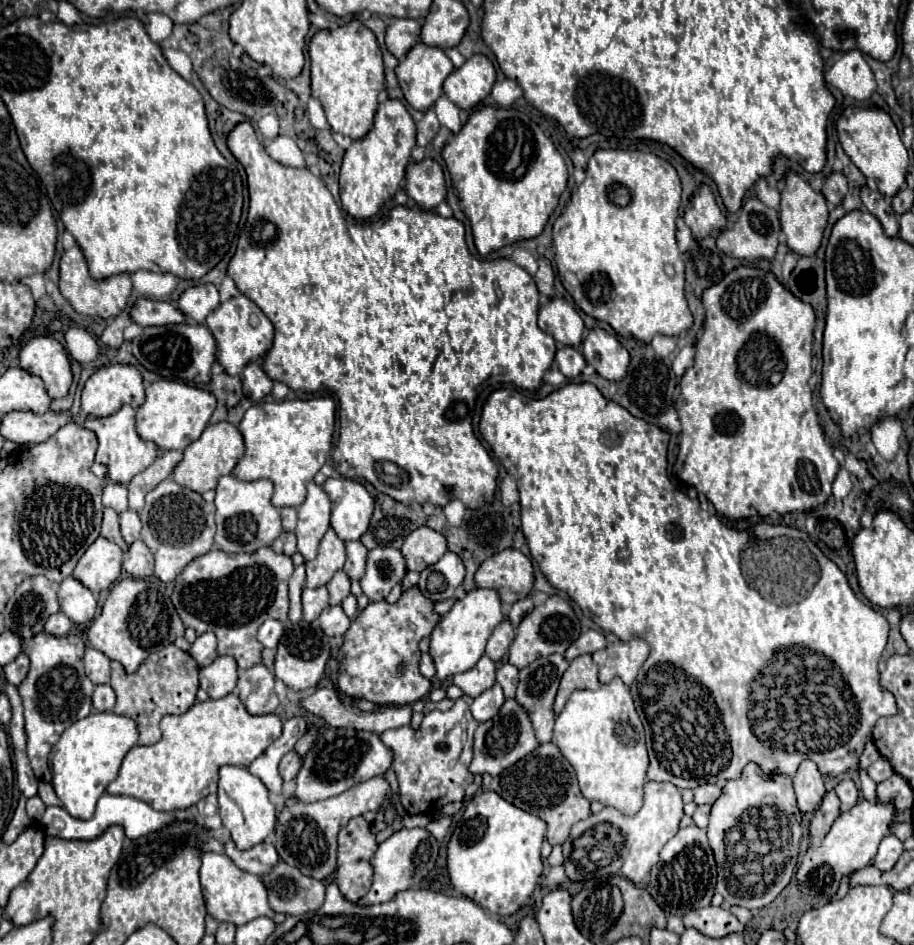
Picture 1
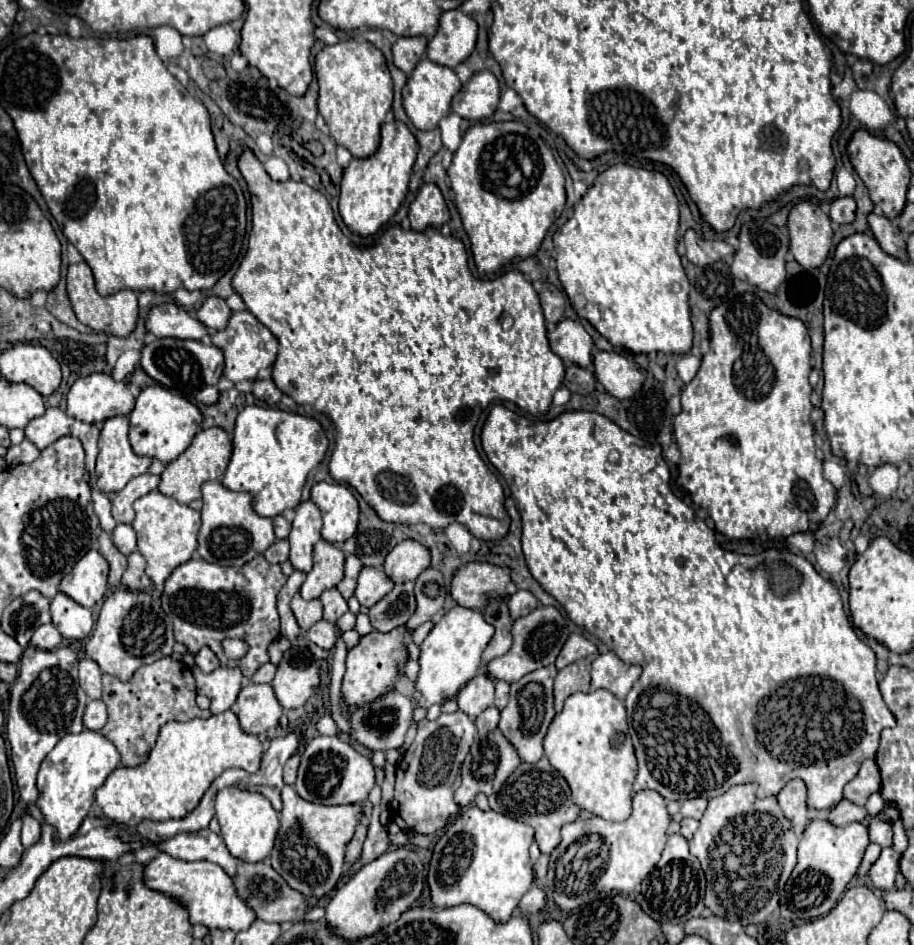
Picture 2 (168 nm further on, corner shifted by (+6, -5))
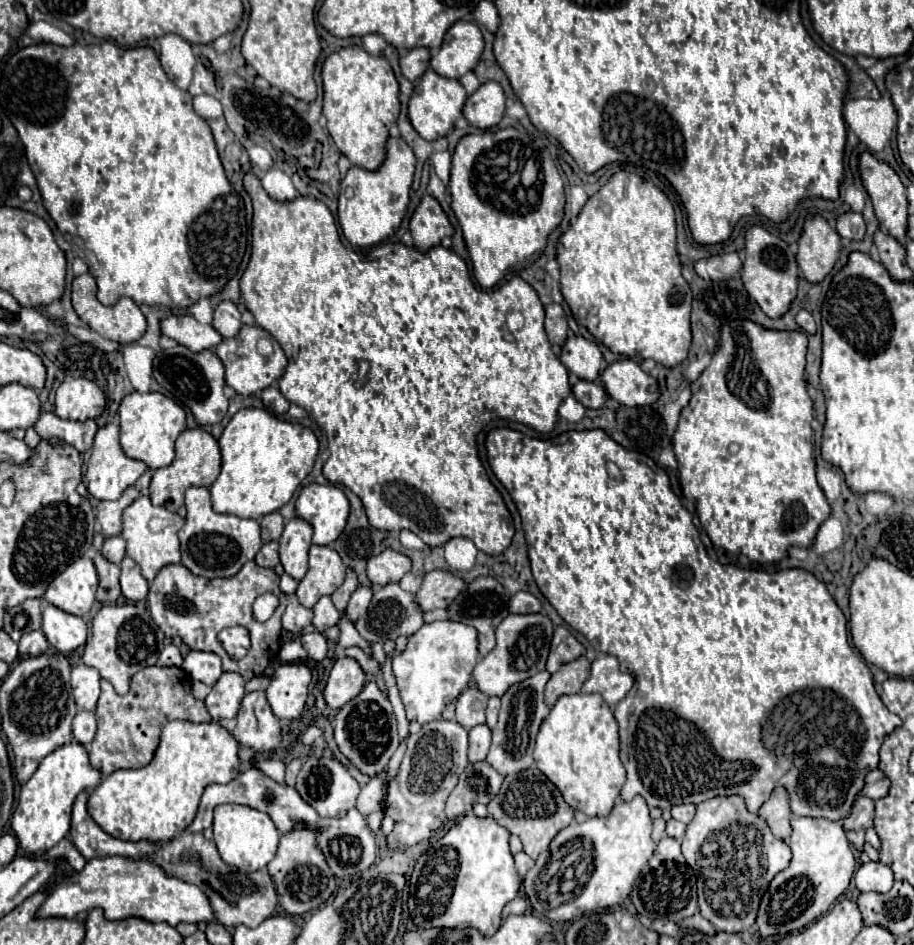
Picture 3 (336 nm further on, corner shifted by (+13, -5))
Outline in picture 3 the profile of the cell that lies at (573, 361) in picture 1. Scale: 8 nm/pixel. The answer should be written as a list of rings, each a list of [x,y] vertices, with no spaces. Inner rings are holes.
[[[579,380],[575,386],[573,386],[573,396],[585,406],[585,408],[593,408],[593,410],[599,410],[605,406],[607,402],[607,392],[603,390],[603,386],[595,384],[595,382],[585,382],[585,380]]]

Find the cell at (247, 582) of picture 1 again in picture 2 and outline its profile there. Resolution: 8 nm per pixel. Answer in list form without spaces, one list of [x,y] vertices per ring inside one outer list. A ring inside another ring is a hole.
[[[262,554],[250,560],[246,566],[214,566],[204,558],[192,558],[178,566],[166,580],[162,592],[162,610],[174,624],[176,642],[188,646],[196,654],[204,644],[212,648],[222,666],[238,666],[246,678],[266,664],[268,644],[280,634],[280,620],[276,610],[276,594],[286,584],[286,576],[280,564],[270,564]],[[236,638],[248,644],[248,652],[242,658],[228,658],[222,642]]]

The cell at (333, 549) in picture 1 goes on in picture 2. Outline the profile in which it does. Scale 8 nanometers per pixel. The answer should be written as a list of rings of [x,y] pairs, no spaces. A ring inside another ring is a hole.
[[[320,540],[314,546],[314,568],[308,572],[308,578],[304,580],[300,594],[304,600],[318,598],[324,590],[334,588],[344,576],[344,552],[326,542]]]

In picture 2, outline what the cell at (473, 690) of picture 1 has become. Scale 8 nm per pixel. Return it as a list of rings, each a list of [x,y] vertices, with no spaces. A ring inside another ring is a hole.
[[[484,672],[476,674],[470,682],[466,682],[466,686],[462,686],[456,700],[462,712],[476,718],[482,710],[494,704],[494,680]]]

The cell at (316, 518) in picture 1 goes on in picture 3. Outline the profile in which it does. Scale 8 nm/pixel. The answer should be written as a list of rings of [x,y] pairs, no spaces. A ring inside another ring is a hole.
[[[293,518],[285,524],[285,530],[279,538],[279,556],[285,572],[301,580],[307,574],[307,552],[311,546],[311,534],[313,528],[309,522]]]

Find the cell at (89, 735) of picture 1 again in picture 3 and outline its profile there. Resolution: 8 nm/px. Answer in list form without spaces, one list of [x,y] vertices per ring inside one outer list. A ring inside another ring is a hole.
[[[71,742],[51,752],[39,764],[39,770],[21,786],[19,804],[11,818],[11,830],[19,842],[19,848],[29,856],[43,856],[69,832],[71,806],[81,790],[97,788],[101,772],[89,764],[89,756],[83,744]]]

